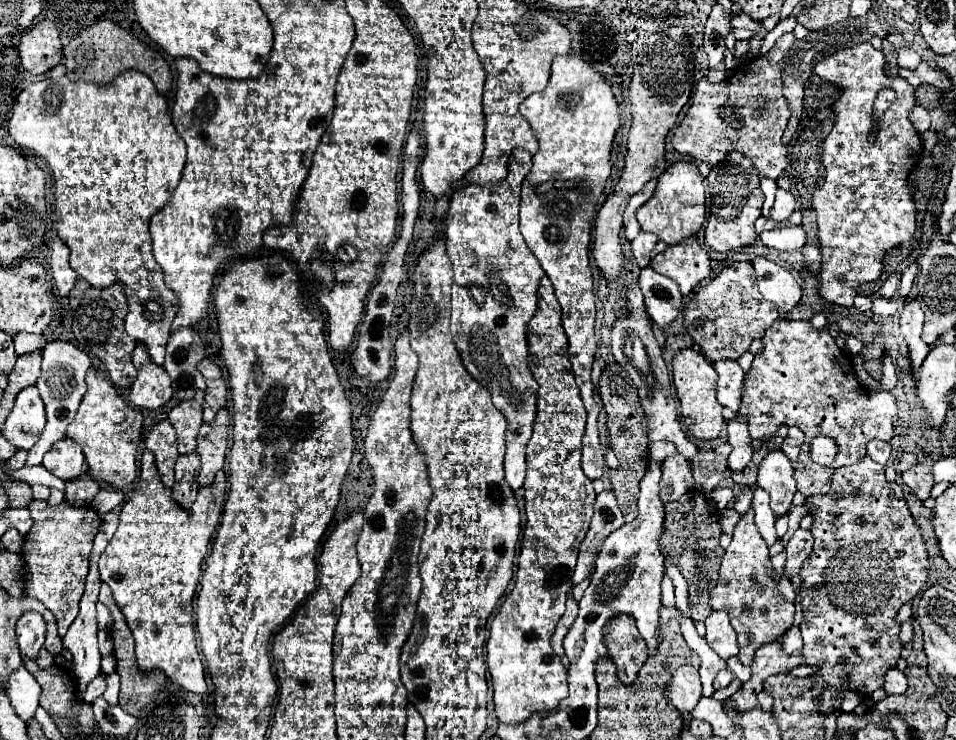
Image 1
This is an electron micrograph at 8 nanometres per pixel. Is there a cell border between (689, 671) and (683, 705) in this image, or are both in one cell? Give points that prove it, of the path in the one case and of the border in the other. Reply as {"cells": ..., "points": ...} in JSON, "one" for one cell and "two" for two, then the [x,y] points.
{"cells":"one","points":[[686,689]]}

